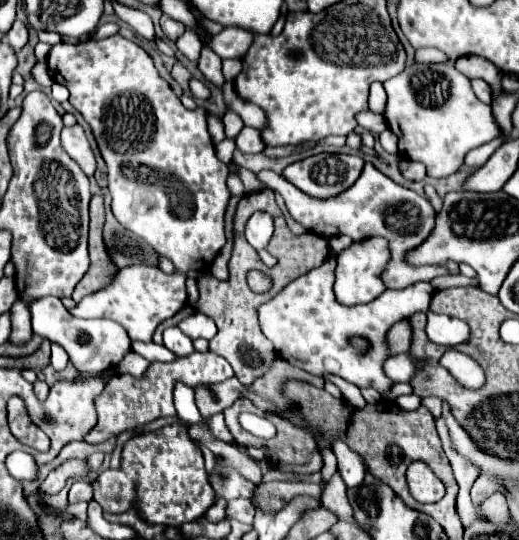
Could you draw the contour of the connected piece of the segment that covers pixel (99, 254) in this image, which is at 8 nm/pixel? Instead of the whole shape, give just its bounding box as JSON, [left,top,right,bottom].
[73,197,117,301]

